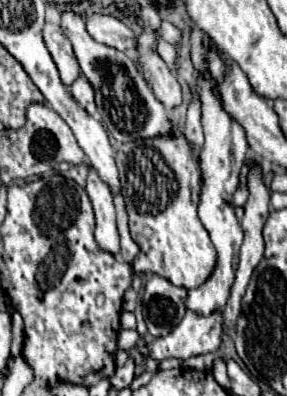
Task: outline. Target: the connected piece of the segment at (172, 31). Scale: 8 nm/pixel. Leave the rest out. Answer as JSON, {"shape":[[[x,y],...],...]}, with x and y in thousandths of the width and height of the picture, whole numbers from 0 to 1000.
{"shape":[[[568,53],[568,58],[561,58],[561,93],[568,93],[575,104],[617,114],[634,98],[634,83],[610,63],[596,63],[589,53]]]}

